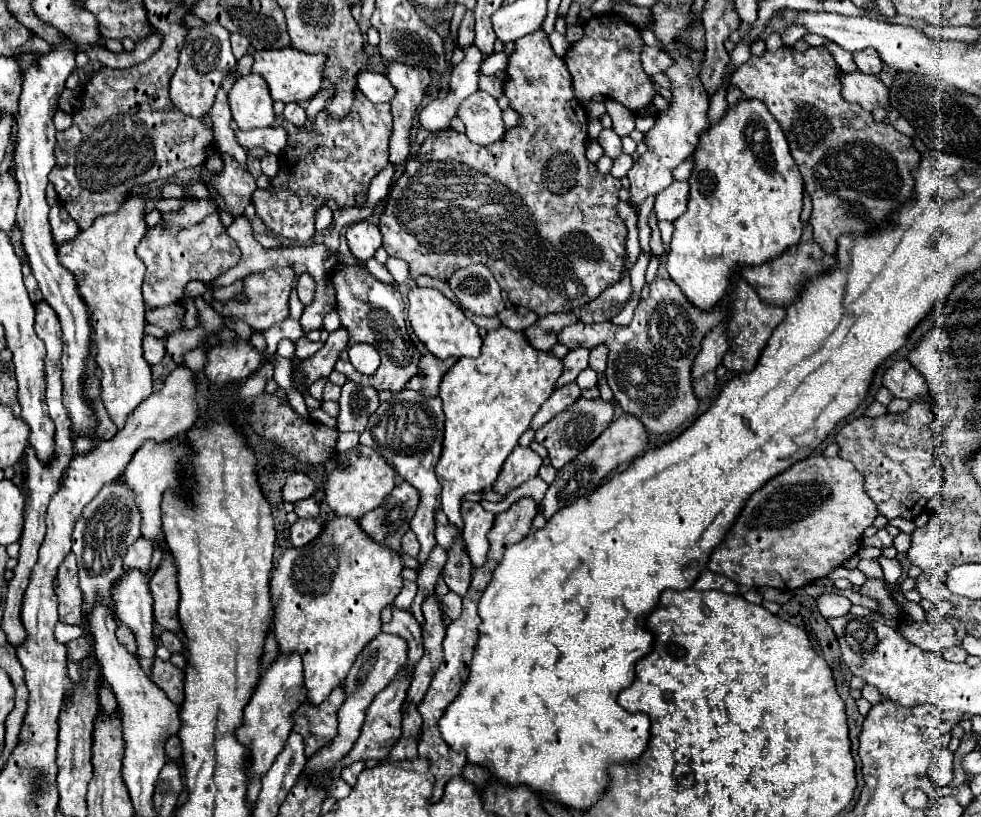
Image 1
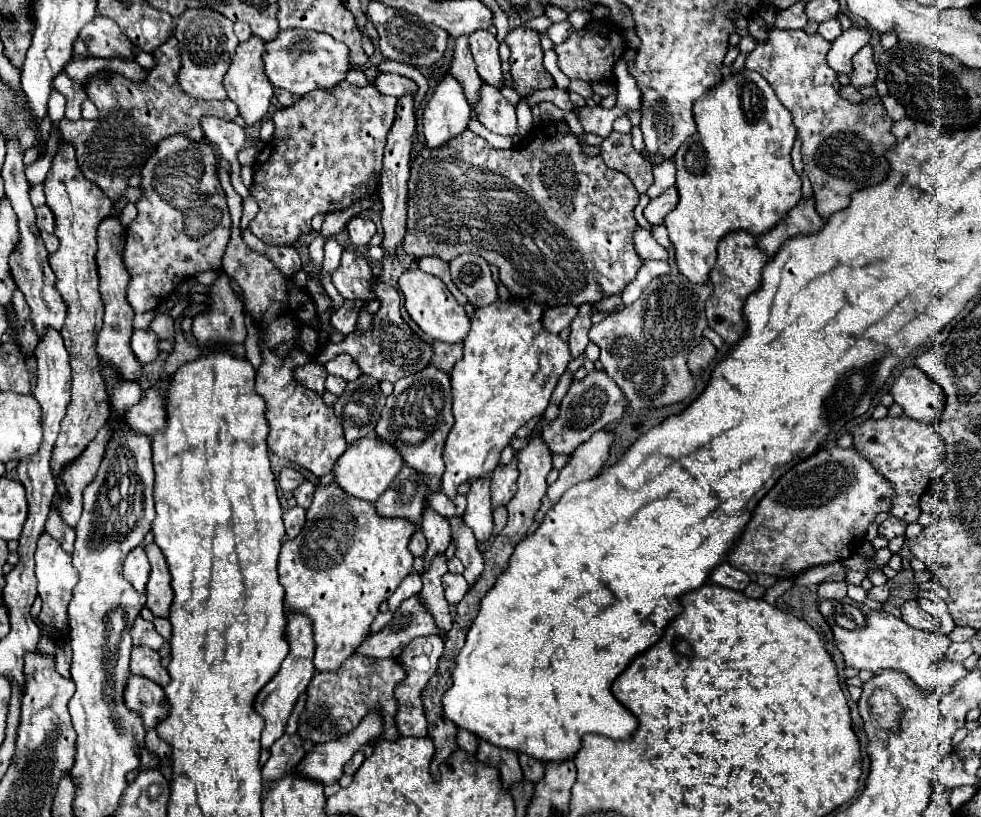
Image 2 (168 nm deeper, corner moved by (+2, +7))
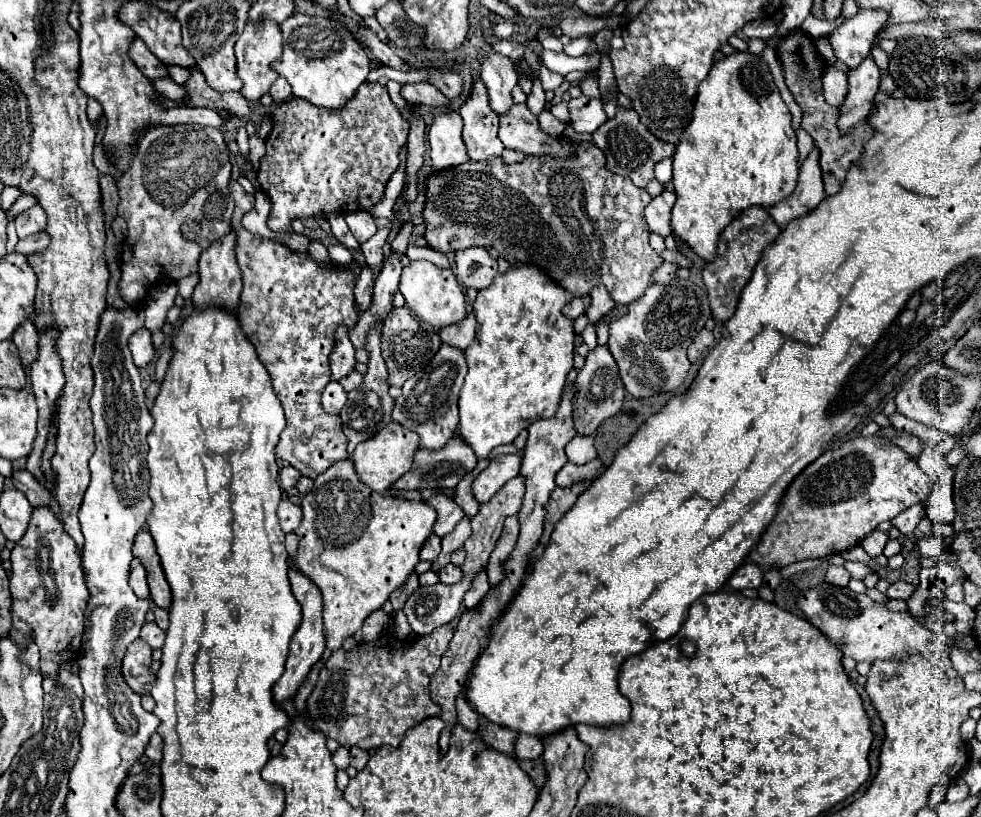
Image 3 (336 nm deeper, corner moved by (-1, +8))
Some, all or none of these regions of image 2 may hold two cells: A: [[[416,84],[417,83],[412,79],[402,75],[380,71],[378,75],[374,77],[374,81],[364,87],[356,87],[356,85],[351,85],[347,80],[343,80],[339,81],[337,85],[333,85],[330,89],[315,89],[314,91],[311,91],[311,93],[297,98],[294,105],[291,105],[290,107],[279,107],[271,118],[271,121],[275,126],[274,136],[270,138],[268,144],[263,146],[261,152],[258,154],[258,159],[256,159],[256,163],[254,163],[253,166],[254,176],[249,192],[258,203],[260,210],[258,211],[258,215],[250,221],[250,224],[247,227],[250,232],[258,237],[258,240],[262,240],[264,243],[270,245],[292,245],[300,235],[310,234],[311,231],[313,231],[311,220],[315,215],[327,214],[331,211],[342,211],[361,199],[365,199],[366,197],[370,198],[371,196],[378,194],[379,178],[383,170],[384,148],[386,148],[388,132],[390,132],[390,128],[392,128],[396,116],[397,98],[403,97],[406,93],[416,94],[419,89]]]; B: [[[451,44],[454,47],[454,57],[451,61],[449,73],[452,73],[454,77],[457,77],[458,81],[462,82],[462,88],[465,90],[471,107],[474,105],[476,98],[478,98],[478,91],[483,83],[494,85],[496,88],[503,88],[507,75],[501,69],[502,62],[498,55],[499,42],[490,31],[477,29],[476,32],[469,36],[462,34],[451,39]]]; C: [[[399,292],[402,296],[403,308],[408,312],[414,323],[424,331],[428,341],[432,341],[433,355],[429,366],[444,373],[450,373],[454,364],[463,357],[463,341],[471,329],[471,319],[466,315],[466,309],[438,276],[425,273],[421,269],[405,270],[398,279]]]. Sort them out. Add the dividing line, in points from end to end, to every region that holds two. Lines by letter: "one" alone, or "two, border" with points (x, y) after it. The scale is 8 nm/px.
A: two, border (371, 83), (380, 93), (396, 98)
B: two, border (469, 36), (468, 42), (474, 67), (483, 82)
C: two, border (432, 341), (442, 340), (446, 343), (462, 343)

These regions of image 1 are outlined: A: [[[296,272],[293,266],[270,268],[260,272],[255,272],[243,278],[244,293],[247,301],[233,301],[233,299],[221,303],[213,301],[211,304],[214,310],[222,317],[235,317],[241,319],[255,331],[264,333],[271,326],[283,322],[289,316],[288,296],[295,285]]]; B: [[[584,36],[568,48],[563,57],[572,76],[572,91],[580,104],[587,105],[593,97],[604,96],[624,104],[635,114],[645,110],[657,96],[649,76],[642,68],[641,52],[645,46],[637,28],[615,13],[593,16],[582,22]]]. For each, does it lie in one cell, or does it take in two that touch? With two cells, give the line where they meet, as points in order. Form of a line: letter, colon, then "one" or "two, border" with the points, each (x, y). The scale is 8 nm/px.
A: one
B: one

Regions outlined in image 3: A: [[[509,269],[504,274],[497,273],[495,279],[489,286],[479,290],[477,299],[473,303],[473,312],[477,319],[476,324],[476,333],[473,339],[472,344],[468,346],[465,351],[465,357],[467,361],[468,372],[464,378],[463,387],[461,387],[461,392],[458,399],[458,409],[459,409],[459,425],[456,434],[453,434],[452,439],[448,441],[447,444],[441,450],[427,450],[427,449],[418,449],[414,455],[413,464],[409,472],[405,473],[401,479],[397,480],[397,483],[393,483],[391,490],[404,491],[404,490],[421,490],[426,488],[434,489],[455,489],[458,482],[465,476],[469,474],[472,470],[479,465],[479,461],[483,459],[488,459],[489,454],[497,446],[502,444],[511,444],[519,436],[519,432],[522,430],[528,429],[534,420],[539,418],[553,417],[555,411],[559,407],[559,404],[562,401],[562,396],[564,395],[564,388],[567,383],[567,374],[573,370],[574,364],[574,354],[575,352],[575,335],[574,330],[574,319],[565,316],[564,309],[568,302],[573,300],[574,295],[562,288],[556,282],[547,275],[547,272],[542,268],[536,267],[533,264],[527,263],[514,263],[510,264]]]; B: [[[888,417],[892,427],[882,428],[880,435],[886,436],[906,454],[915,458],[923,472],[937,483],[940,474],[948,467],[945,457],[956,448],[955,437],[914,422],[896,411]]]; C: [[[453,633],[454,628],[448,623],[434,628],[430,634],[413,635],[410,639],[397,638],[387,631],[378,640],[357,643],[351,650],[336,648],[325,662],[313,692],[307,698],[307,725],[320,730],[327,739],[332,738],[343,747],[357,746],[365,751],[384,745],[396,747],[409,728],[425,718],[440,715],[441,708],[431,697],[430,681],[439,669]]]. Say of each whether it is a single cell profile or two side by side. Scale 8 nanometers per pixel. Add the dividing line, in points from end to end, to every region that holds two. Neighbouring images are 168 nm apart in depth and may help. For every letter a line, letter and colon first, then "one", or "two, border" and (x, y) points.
A: two, border (458, 432), (460, 437), (472, 449), (478, 461)
B: two, border (891, 427), (910, 433), (918, 439), (921, 450), (916, 458)
C: one

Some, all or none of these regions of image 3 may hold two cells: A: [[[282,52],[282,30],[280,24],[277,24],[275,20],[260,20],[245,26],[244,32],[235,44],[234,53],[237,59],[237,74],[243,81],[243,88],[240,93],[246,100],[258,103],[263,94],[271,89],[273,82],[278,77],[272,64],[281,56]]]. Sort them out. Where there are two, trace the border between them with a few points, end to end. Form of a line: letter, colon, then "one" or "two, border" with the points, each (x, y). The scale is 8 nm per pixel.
A: one

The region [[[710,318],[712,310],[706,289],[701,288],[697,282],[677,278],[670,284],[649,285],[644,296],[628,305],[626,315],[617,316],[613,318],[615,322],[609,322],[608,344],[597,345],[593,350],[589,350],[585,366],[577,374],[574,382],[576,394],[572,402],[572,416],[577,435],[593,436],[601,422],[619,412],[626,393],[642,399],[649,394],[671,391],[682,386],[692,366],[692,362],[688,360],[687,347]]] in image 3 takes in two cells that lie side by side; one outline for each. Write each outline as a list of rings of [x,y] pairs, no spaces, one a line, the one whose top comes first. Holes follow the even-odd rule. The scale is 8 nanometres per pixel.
[[[677,278],[670,284],[649,285],[644,296],[628,305],[626,315],[617,316],[613,318],[615,322],[609,322],[608,347],[617,361],[626,393],[642,399],[649,394],[671,391],[682,386],[692,366],[692,362],[688,360],[687,347],[710,318],[712,318],[712,310],[706,289],[701,288],[697,282]]]
[[[608,344],[597,345],[593,350],[589,350],[584,364],[574,382],[576,394],[572,402],[572,416],[578,436],[593,436],[601,422],[617,414],[622,408],[626,388],[621,380],[617,361],[609,351]]]

